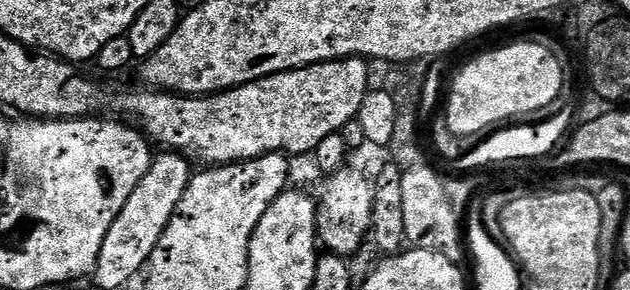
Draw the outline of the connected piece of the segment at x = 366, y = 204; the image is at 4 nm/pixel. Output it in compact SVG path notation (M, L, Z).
M343 169L335 171L325 180L322 196L317 196L318 238L329 254L351 257L362 247L367 238L373 213L374 184L358 171Z

